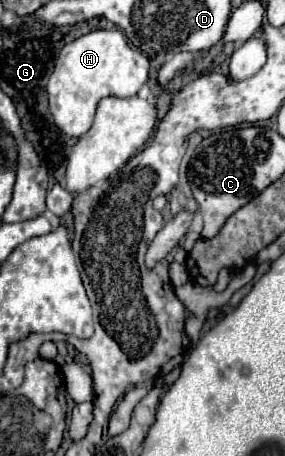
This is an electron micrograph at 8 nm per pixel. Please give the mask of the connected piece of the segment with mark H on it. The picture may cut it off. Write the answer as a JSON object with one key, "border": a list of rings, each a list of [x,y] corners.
{"border":[[[93,30],[69,44],[63,46],[61,54],[55,58],[54,70],[49,76],[47,94],[49,111],[55,118],[55,124],[67,136],[83,136],[95,116],[95,108],[105,96],[135,96],[141,86],[147,82],[149,60],[139,50],[133,50],[127,44],[127,38],[121,30]]]}

